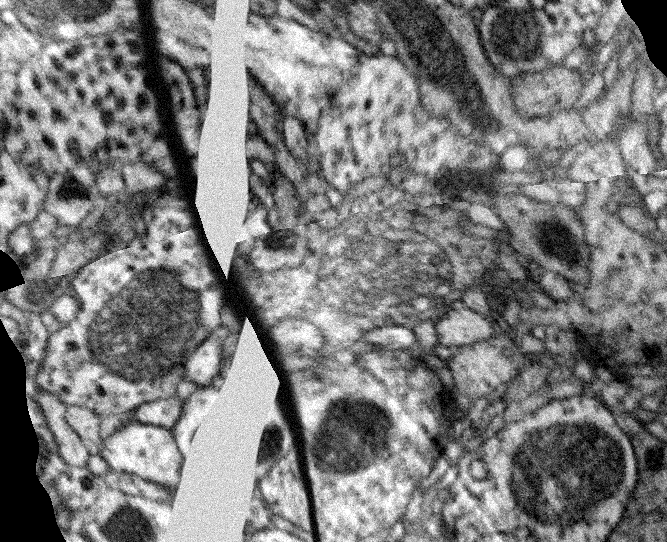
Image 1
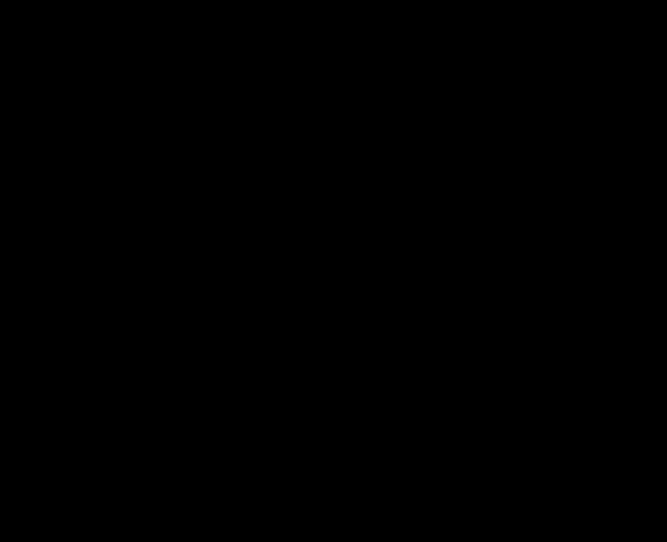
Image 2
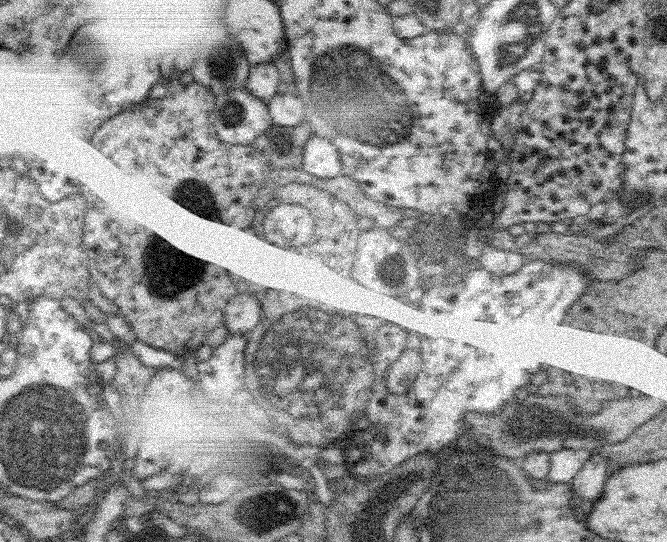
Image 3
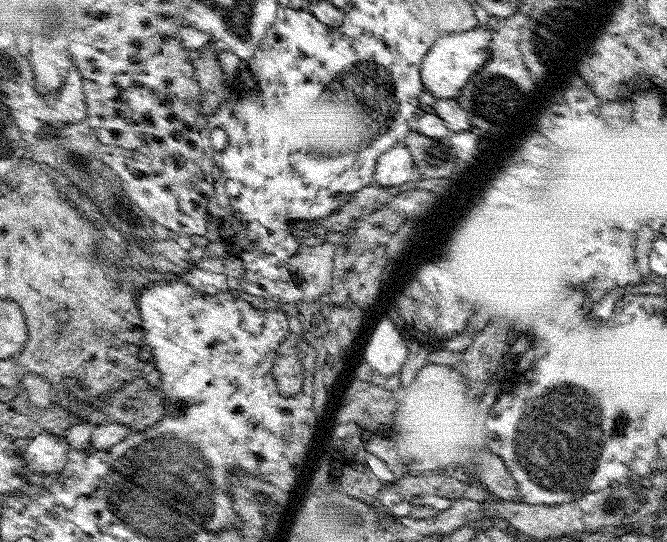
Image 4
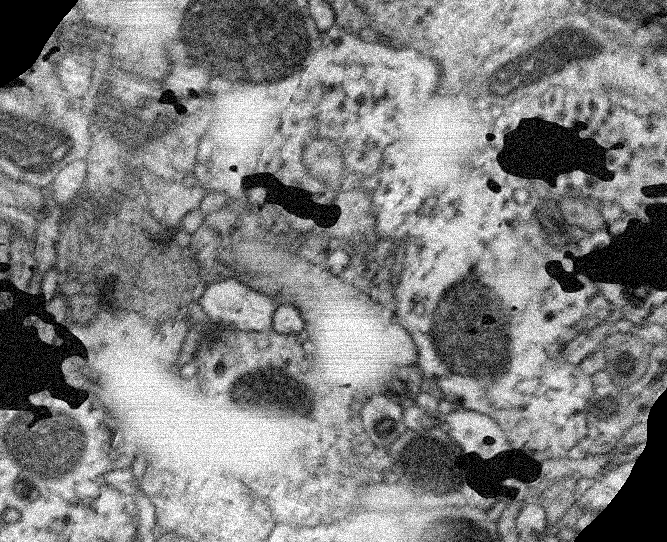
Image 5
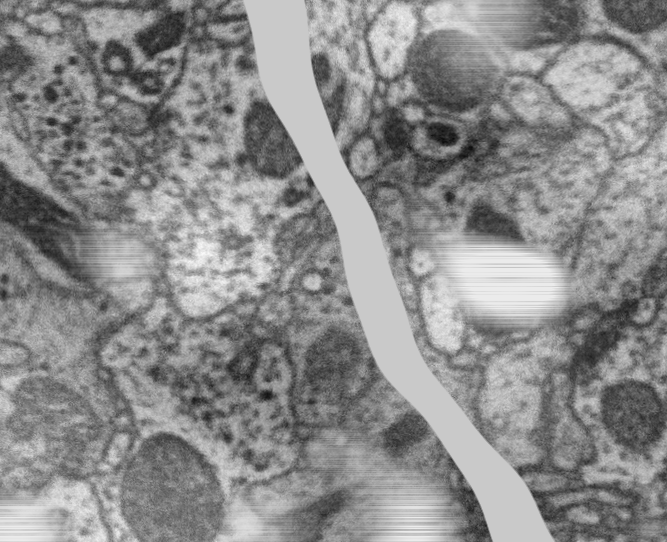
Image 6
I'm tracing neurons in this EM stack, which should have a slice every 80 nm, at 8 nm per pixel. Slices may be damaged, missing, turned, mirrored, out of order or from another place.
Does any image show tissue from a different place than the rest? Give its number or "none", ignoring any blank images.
none

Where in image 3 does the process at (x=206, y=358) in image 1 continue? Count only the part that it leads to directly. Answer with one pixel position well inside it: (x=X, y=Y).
(x=286, y=109)

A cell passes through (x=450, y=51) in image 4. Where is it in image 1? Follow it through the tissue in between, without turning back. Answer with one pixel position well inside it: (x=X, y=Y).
(x=152, y=453)

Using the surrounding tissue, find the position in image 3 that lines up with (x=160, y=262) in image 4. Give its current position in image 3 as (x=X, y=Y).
(x=551, y=254)

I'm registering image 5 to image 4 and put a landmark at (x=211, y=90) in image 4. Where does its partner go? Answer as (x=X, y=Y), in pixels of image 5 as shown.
(x=558, y=204)

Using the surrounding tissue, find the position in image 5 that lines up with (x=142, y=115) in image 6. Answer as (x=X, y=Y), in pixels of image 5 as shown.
(x=581, y=227)

